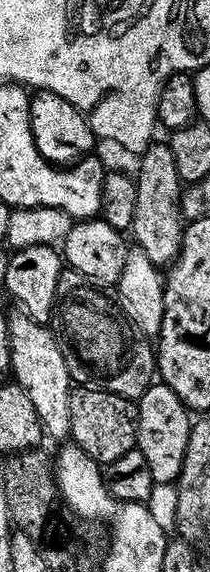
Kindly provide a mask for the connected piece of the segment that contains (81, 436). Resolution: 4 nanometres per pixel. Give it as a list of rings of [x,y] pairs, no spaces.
[[[74,387],[70,390],[70,410],[70,437],[73,444],[79,445],[99,466],[105,467],[112,463],[112,459],[120,459],[120,455],[136,447],[138,406],[131,398],[121,397],[107,389]]]

